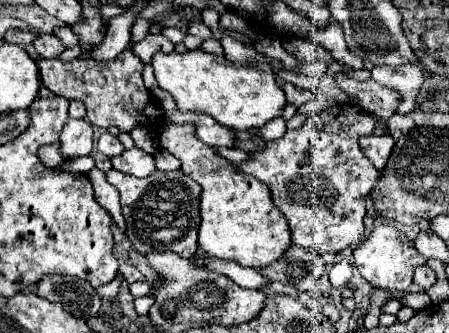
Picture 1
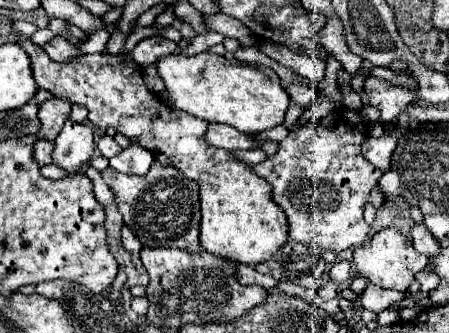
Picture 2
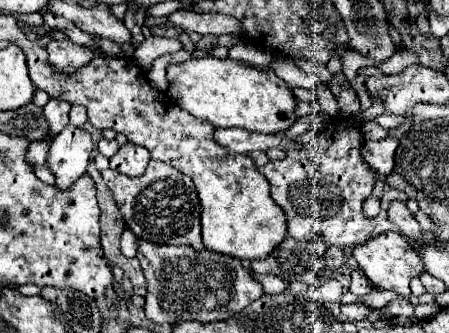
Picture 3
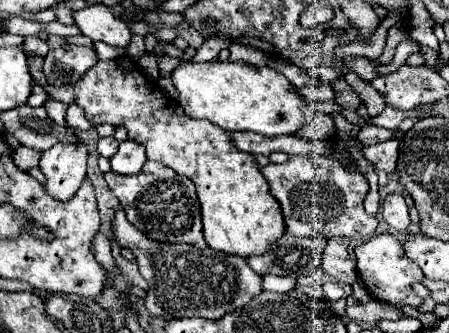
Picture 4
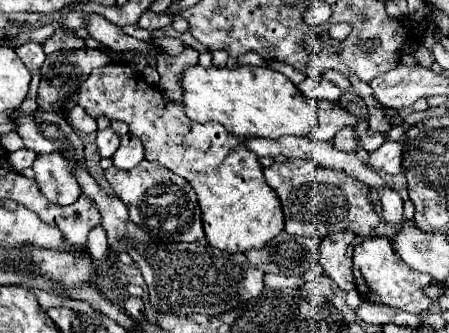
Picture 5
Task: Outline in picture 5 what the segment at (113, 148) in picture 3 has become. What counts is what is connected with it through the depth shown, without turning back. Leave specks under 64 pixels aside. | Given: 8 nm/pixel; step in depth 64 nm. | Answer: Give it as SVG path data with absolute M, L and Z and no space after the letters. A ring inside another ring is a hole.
M114 130L98 132L96 146L98 146L98 152L102 158L112 158L112 154L118 150L118 144L120 144L120 138L114 134Z

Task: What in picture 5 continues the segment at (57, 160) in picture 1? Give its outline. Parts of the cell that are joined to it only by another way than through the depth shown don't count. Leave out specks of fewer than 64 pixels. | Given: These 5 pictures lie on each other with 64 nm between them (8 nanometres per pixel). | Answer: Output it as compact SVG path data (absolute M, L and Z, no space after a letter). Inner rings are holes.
M20 148L20 150L8 154L8 162L12 164L12 168L16 172L22 172L24 168L30 168L32 160L36 160L36 154L32 150L28 150L28 148Z

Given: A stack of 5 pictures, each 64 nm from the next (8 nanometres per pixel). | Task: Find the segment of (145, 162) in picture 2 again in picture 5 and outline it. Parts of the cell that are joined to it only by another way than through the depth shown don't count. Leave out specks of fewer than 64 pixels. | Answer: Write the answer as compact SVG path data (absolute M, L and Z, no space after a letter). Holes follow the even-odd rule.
M126 134L120 140L120 148L112 156L112 164L116 168L120 168L120 170L132 170L142 160L144 160L144 146L142 146L142 142L136 136Z

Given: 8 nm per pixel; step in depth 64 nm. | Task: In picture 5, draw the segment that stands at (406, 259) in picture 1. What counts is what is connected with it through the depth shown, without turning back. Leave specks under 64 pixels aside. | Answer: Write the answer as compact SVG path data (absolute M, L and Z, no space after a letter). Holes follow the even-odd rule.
M376 236L376 238L368 238L368 240L360 242L358 246L354 246L352 260L354 260L356 290L360 292L360 296L364 300L394 306L394 308L414 312L414 314L422 314L428 310L430 298L424 296L424 292L420 288L428 286L432 282L432 276L420 274L420 272L412 270L408 264L404 264L404 260L400 260L400 256L396 256L396 252L392 252L390 238Z

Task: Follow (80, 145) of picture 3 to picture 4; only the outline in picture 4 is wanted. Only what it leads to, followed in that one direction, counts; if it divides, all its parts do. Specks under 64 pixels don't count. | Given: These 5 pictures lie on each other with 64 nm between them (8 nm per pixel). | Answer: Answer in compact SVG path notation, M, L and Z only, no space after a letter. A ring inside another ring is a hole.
M78 132L74 134L78 142L54 144L54 148L46 150L40 160L40 170L46 176L44 188L56 200L68 200L86 178L88 144Z

